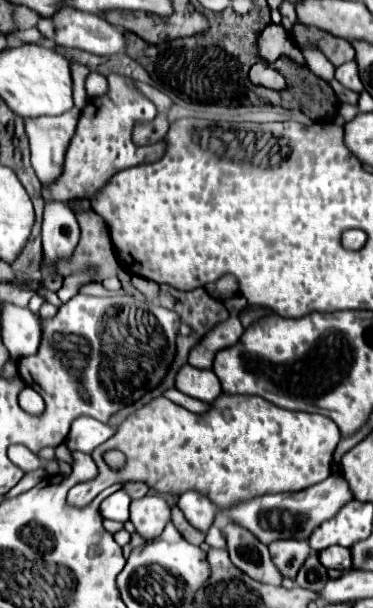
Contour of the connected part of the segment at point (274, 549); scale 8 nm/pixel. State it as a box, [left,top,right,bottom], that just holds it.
[268,540,310,578]

